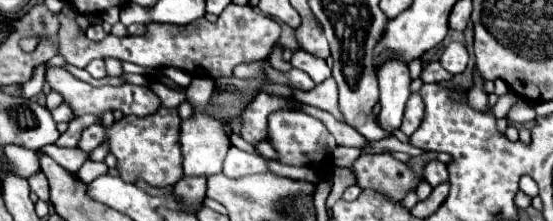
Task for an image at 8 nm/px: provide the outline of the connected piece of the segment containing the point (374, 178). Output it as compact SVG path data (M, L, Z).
M361 154L353 164L353 172L357 186L379 190L393 200L403 200L407 190L419 184L419 178L389 154Z

